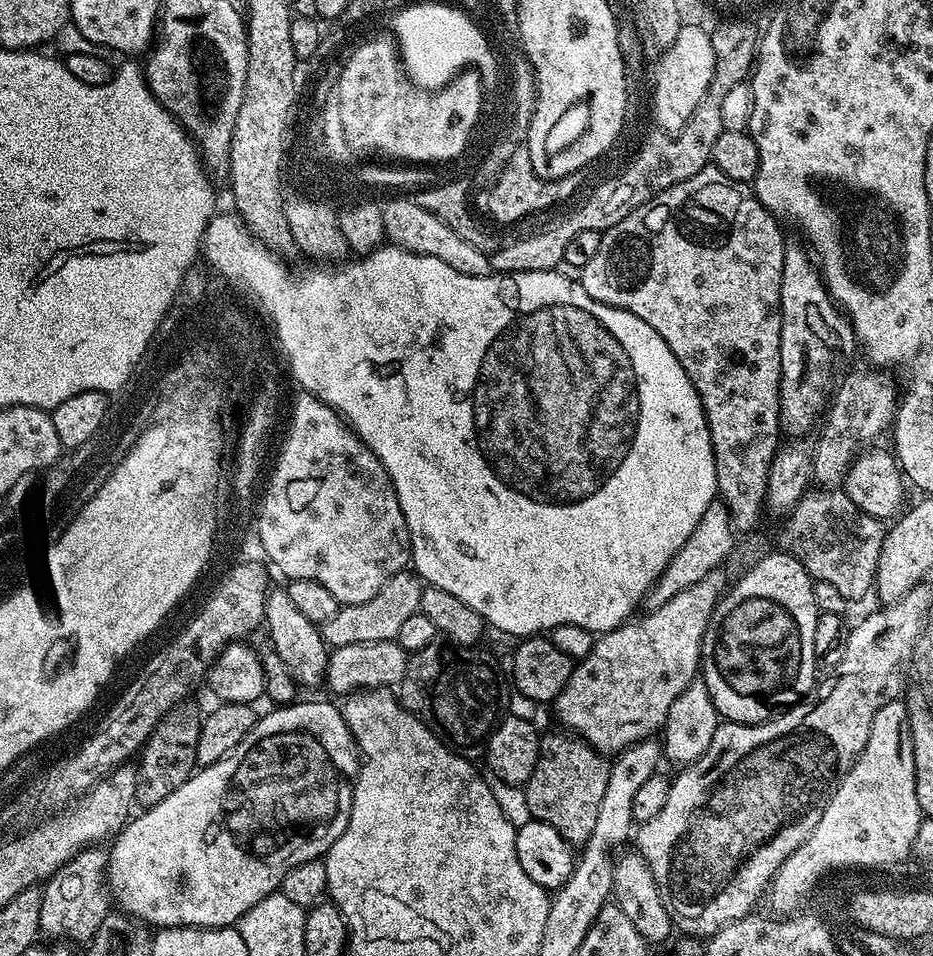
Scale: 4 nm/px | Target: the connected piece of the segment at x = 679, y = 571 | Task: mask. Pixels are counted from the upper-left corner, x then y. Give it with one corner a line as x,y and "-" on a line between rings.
719,498
712,500
710,506
706,506
702,518
698,518
698,526
694,526
694,534
690,534
690,538
682,542
678,554
670,558
666,570
652,583
646,597
647,607
653,609
670,602
674,594
694,586
694,582
702,582
706,574
717,571
721,567
720,563
731,554
736,539
738,539
738,533
732,527
730,510
724,505
723,500

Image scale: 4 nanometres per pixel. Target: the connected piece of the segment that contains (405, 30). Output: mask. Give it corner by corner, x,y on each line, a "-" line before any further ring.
409,4
395,13
394,38
405,72
416,87
425,91
444,87
466,69
468,58
480,64
496,61
496,58
490,58
494,52
491,41
488,42
484,30
463,9
452,4
415,4

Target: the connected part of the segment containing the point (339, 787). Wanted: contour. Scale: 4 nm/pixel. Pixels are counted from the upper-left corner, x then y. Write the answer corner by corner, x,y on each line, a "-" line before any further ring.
312,700
309,704
300,703
293,702
276,706
271,709
273,712
268,712
265,716
261,715
253,728
227,756
213,764
203,765
192,773
189,780
182,782
182,786
178,786
178,790
174,790
174,794
170,794
170,798
162,798
162,802
158,802
158,806
143,809
139,813
141,816
133,815
128,823
115,833
114,839
111,841
112,848
107,849
106,888
110,896
112,891
113,898
121,904
117,905
125,913
160,930
224,930
235,925
240,916
246,914
246,910
250,910
250,906
262,902
262,898
277,891
282,878
294,866
298,866
302,862
319,860
327,853
329,846
346,830
346,822
350,818
352,809
354,780
344,776
300,776
300,772
316,770
316,760
318,760
316,758
316,738
322,740
326,750
332,750
332,754
334,754
336,748
346,746
346,738
352,738
352,732
344,720
343,711
337,705
335,708
334,705
323,704
320,700

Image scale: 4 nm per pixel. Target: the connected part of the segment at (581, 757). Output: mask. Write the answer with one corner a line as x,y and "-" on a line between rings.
567,730
559,731
541,735
538,766
534,766
534,774
530,774
523,789
535,819
554,826
566,843
583,846
598,819
598,806
610,778
610,764
587,740

